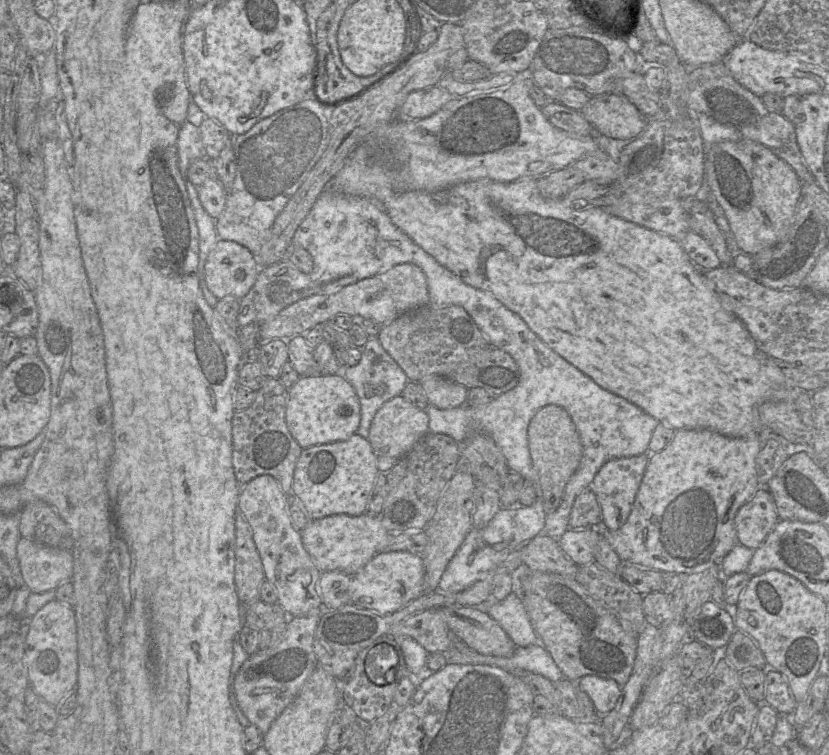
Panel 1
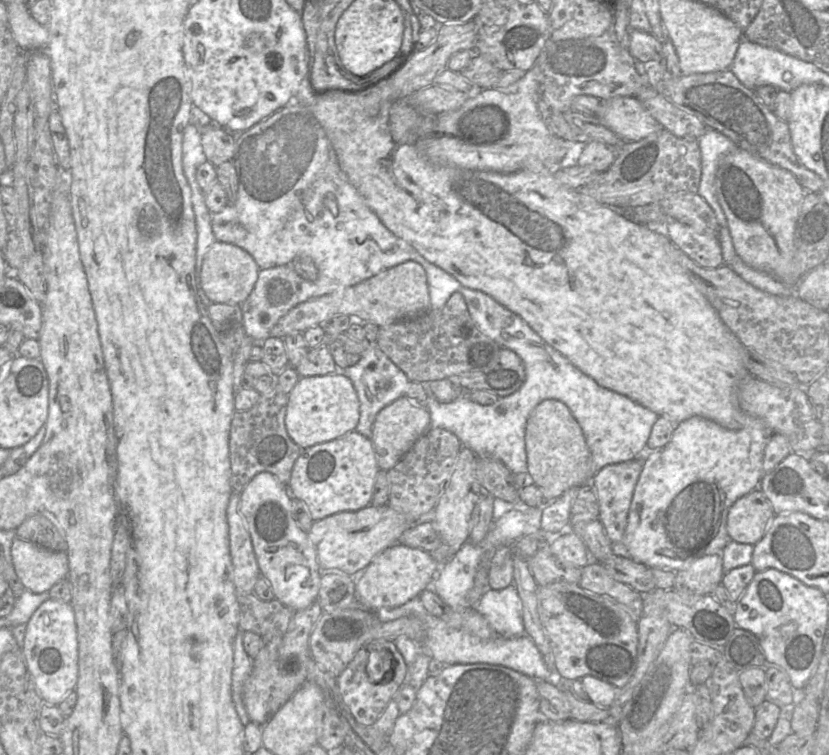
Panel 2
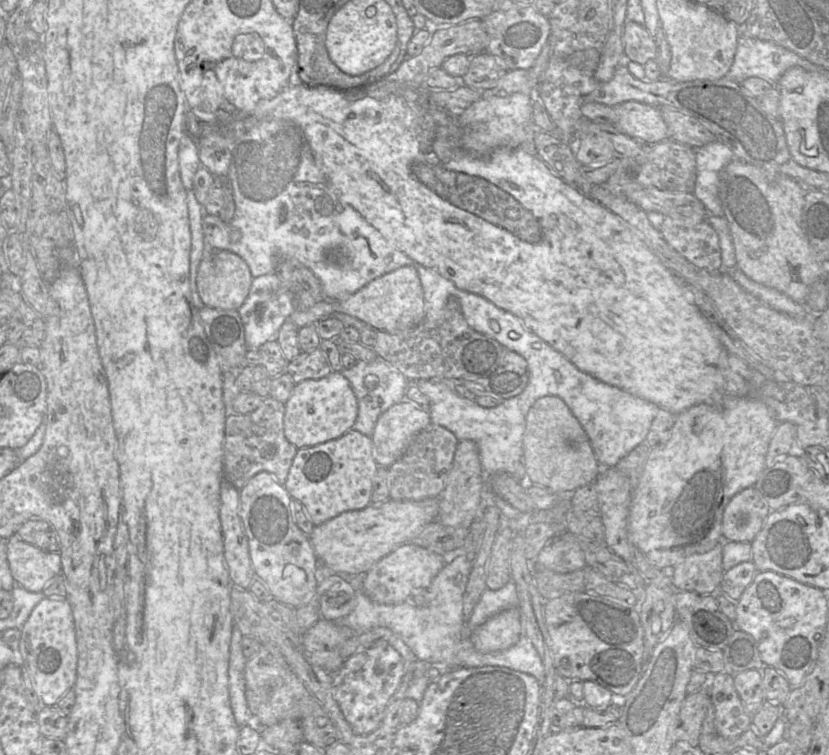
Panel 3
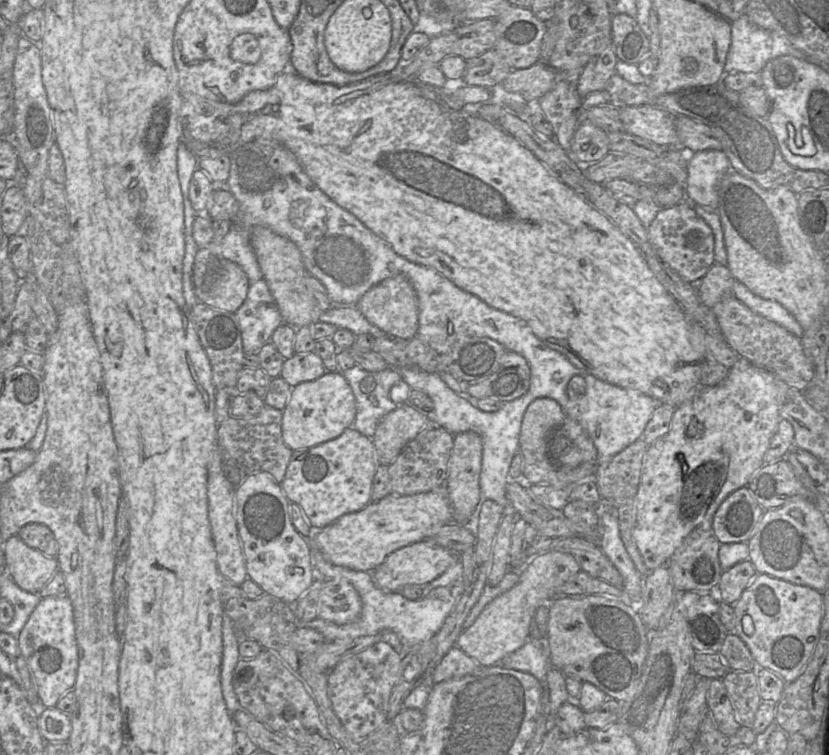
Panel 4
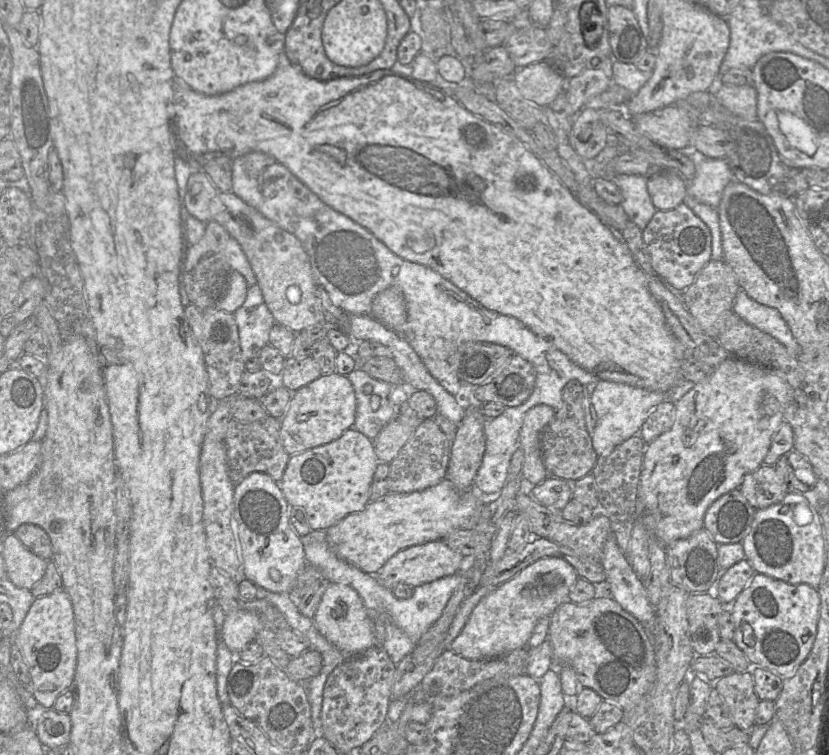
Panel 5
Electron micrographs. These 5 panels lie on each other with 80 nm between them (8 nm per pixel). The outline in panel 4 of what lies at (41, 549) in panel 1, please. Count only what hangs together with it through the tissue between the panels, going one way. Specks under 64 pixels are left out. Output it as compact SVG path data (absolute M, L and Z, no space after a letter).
M17 535L4 541L3 548L6 571L24 591L38 593L58 571L56 557L28 547Z

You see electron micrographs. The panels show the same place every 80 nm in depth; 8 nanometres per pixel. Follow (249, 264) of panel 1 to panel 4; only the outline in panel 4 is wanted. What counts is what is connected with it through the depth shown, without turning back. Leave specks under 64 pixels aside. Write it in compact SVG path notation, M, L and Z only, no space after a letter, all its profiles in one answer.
M224 257L210 261L202 284L195 288L199 300L211 307L236 312L244 303L250 287L242 268Z

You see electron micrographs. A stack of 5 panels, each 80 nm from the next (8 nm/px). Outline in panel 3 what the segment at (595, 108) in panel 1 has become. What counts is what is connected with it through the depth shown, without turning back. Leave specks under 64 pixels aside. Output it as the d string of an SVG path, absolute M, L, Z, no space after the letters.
M636 101L623 102L612 108L615 112L615 124L612 125L631 138L649 144L669 138L659 108Z

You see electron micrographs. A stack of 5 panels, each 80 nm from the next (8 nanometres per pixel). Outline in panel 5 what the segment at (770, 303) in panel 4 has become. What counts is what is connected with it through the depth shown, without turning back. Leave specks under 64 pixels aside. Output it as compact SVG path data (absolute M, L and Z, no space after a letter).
M740 289L734 300L733 312L748 324L774 337L792 356L798 358L801 347L777 309L756 302Z

